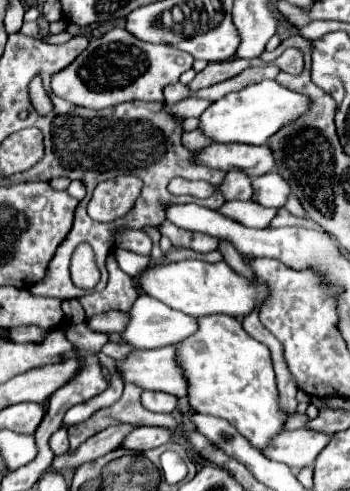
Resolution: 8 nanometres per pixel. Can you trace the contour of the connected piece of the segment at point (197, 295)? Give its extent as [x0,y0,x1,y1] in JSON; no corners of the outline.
[137,259,267,317]

